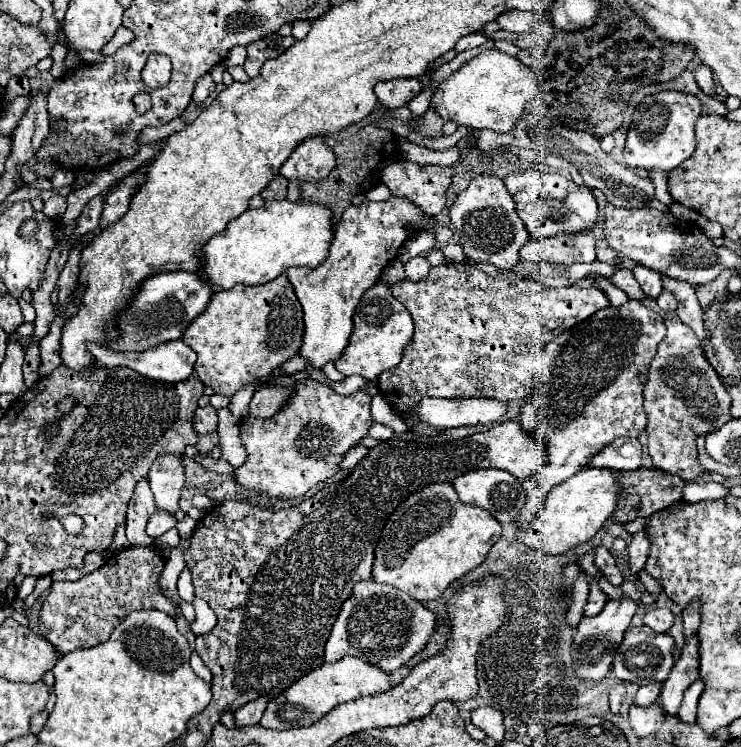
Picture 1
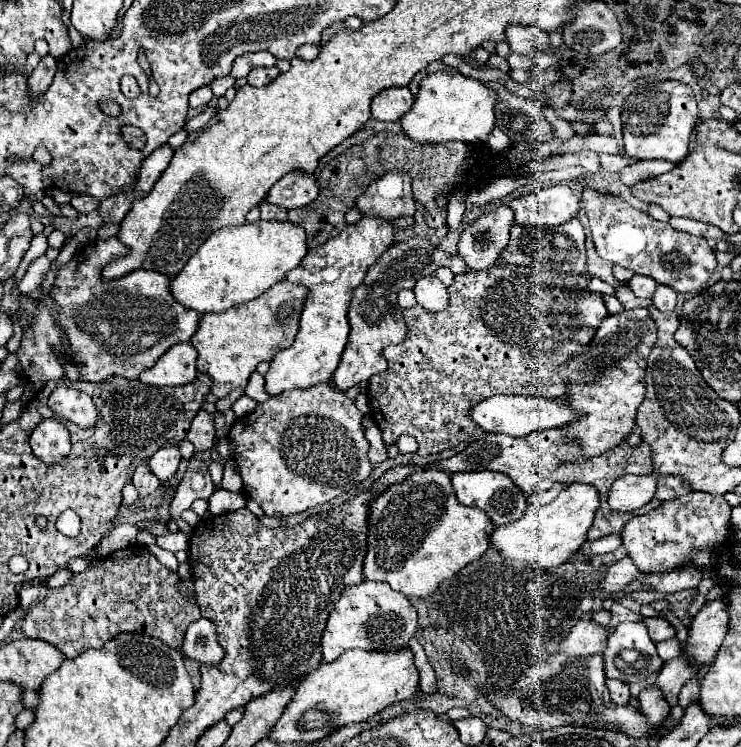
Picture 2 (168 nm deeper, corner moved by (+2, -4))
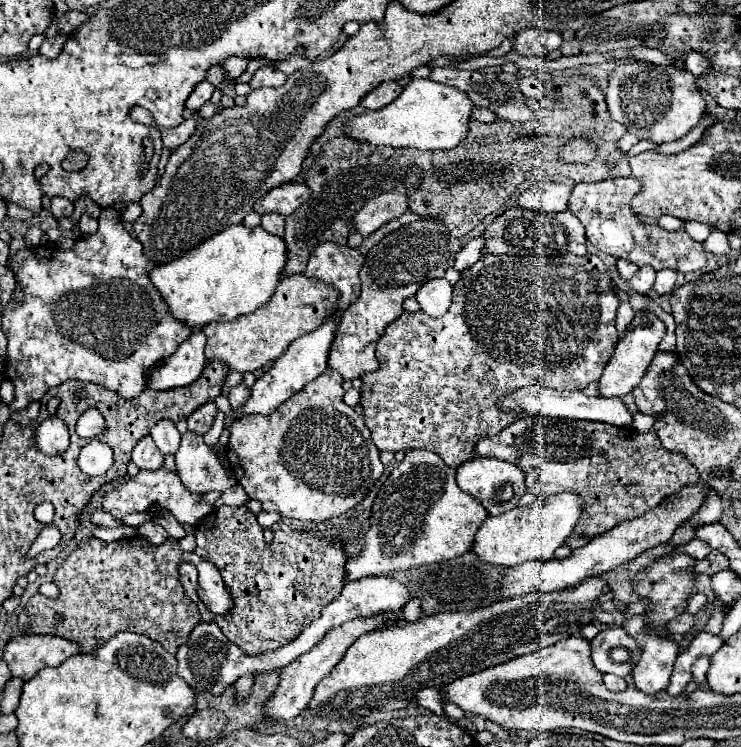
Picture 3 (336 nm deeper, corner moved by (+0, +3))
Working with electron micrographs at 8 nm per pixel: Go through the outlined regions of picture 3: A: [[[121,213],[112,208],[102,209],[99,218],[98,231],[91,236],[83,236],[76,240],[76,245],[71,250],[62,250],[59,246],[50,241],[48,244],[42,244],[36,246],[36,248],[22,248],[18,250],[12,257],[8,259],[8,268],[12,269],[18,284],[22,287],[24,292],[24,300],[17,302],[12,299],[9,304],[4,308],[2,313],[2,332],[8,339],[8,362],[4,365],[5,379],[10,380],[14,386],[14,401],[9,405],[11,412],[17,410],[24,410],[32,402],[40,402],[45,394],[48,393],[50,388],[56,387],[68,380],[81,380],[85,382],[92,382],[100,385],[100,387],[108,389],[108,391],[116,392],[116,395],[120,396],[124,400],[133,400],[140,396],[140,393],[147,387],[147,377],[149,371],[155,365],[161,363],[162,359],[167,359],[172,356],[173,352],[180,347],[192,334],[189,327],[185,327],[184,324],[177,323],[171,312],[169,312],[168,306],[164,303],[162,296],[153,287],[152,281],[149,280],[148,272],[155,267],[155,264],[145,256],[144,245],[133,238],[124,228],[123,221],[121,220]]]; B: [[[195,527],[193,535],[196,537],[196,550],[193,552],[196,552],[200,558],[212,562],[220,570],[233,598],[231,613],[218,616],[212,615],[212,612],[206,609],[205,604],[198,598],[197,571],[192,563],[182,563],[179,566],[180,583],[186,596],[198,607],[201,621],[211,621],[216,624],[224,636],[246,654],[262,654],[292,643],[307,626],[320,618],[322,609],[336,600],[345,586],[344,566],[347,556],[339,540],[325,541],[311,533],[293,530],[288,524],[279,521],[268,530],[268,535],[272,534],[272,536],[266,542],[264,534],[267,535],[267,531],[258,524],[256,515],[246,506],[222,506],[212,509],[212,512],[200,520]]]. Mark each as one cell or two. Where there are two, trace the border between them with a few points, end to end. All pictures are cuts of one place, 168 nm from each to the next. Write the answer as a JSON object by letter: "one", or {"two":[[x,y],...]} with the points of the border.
{"A":"one","B":"one"}

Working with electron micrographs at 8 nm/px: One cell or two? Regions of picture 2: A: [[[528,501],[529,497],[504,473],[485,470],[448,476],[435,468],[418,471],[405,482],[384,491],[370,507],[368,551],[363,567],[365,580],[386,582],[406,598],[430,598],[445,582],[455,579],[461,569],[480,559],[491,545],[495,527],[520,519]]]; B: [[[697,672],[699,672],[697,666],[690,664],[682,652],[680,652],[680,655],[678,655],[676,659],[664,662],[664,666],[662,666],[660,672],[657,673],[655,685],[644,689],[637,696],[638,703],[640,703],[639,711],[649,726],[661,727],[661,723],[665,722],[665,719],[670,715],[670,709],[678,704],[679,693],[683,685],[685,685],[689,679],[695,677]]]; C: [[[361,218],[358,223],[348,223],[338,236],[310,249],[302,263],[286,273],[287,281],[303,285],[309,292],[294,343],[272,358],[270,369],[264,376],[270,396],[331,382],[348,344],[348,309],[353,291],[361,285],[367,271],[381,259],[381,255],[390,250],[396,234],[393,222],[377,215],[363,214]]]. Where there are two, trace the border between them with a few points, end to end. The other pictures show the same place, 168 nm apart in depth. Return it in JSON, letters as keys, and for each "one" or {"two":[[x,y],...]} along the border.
{"A":{"two":[[451,476],[450,482],[457,499],[462,504],[476,506],[483,510],[495,526]]},"B":{"two":[[654,686],[662,693],[662,697],[671,707]]},"C":"one"}

